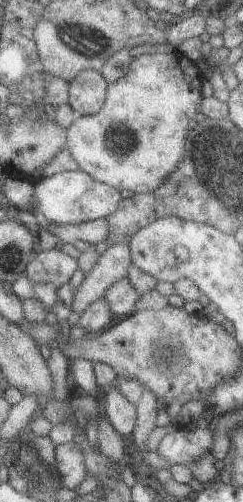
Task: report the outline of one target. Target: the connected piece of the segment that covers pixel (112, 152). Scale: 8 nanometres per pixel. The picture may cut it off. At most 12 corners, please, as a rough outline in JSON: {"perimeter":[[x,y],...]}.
{"perimeter":[[176,50],[131,56],[66,127],[78,169],[156,190],[202,100]]}

